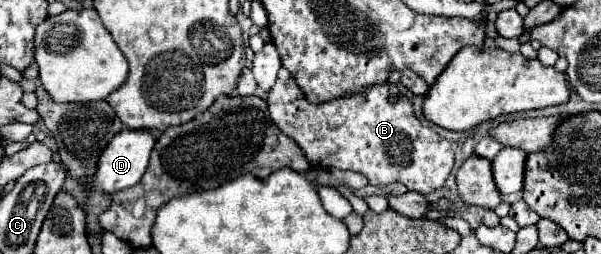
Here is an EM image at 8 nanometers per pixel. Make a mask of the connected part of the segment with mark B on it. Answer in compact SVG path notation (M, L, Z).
M280 68L278 80L268 92L266 102L276 126L296 140L314 166L360 172L372 186L402 182L408 190L420 194L430 194L442 188L452 172L454 152L450 142L440 138L414 116L410 100L396 84L374 84L358 94L312 104L304 98L304 92L298 88L290 72Z

